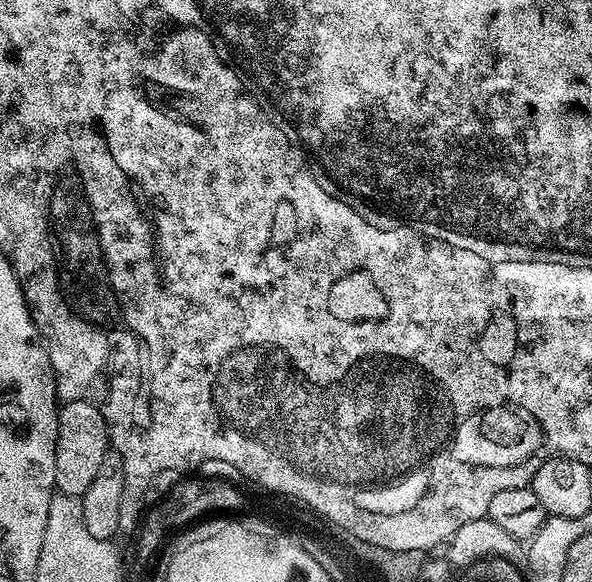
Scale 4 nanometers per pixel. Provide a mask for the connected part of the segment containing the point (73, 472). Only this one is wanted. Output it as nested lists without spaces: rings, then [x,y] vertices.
[[[85,400],[67,401],[57,411],[58,438],[56,439],[56,457],[54,458],[55,491],[62,496],[84,495],[94,482],[94,474],[98,474],[98,465],[110,451],[108,427],[102,414],[90,402]]]

